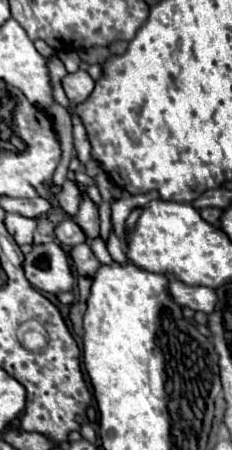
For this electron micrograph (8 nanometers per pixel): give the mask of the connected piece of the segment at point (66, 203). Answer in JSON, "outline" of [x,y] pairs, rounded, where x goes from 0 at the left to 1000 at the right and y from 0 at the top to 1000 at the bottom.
{"outline":[[[289,398],[272,411],[259,433],[250,436],[254,456],[272,469],[302,480],[323,480],[336,469],[345,429],[328,409]]]}

